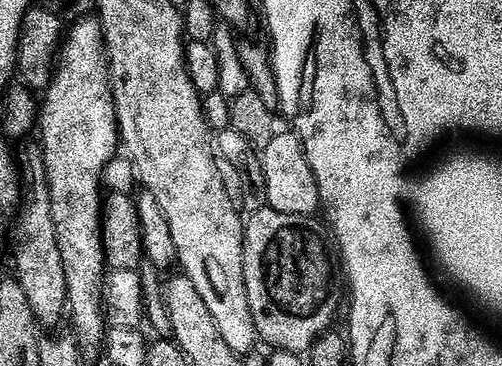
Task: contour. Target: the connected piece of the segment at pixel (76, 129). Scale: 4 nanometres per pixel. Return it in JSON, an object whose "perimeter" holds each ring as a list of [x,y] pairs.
{"perimeter":[[[94,16],[83,17],[80,21],[70,22],[65,36],[60,44],[58,54],[55,59],[55,68],[51,71],[51,81],[46,89],[41,93],[41,104],[37,109],[37,144],[43,150],[43,162],[47,172],[47,186],[49,187],[49,211],[53,211],[53,227],[57,231],[57,251],[61,251],[61,263],[65,267],[65,283],[67,284],[67,309],[69,310],[69,321],[75,328],[73,337],[84,350],[100,348],[101,342],[105,336],[105,310],[101,304],[101,290],[103,287],[103,278],[105,276],[105,262],[103,259],[103,240],[101,238],[101,178],[105,163],[116,156],[120,148],[119,124],[115,121],[115,104],[111,98],[111,79],[107,76],[107,48],[103,42],[103,29],[99,26],[98,20]]]}

